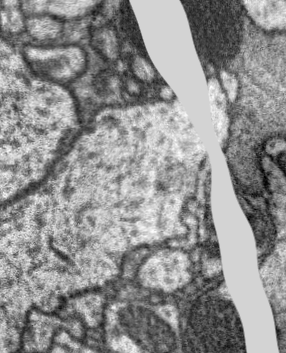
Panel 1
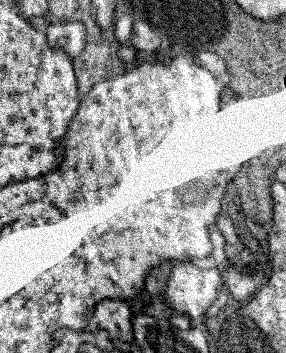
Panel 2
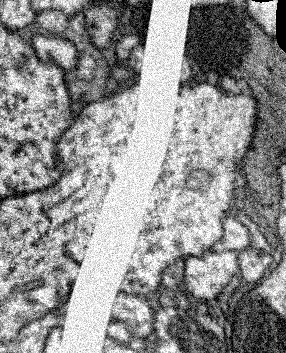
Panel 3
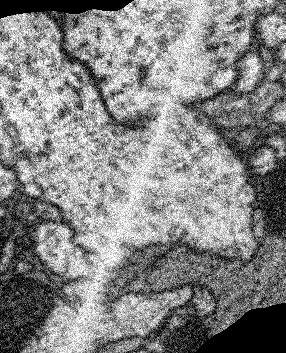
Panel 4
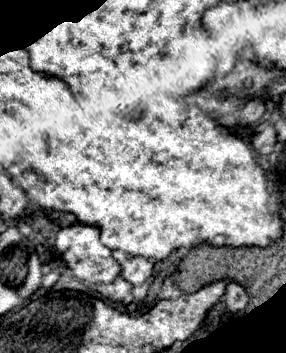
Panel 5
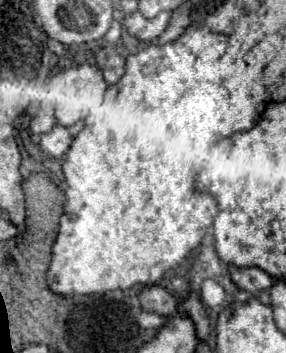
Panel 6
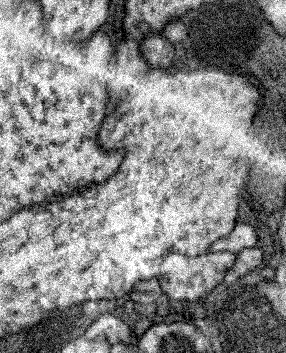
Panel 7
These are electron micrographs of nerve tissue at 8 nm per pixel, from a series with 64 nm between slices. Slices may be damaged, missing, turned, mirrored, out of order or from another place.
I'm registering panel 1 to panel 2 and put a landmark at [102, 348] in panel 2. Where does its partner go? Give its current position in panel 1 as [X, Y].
[82, 339]

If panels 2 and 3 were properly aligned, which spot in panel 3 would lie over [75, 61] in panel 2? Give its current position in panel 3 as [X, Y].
[67, 77]

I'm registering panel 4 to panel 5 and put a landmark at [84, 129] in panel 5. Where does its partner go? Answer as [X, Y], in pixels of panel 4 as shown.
[85, 132]

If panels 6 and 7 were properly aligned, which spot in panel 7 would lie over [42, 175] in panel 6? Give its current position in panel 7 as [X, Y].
[258, 207]

